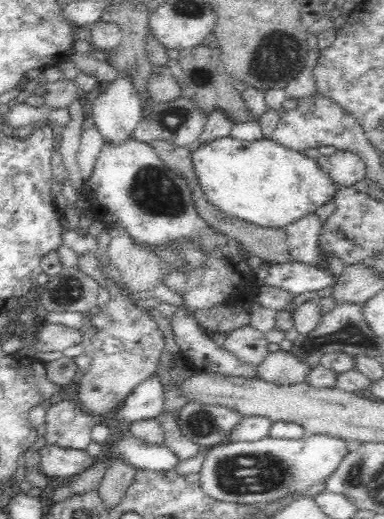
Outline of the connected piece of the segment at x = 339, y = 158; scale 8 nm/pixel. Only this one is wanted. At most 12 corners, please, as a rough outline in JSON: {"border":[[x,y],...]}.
{"border":[[336,150],[328,159],[339,187],[366,179],[365,162],[355,152]]}

